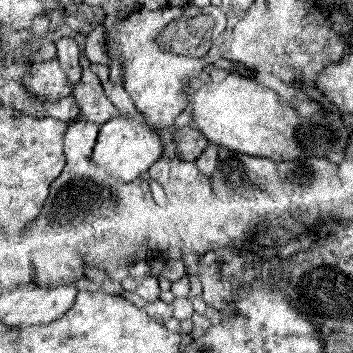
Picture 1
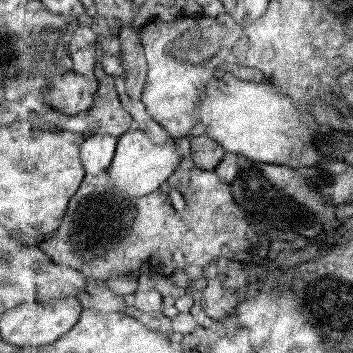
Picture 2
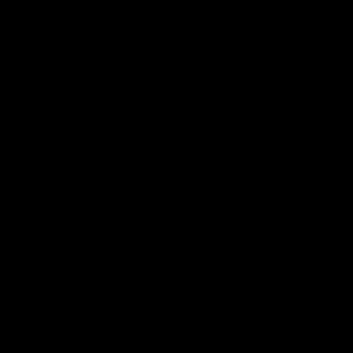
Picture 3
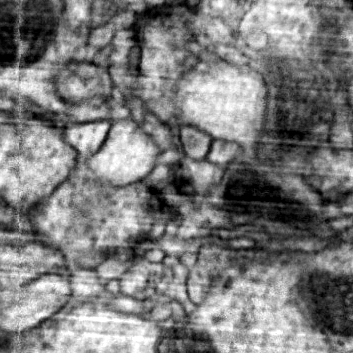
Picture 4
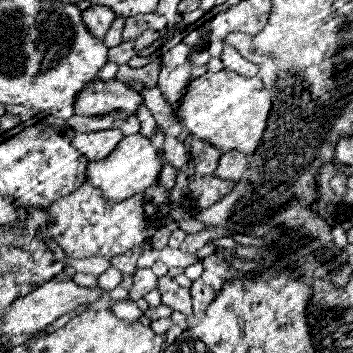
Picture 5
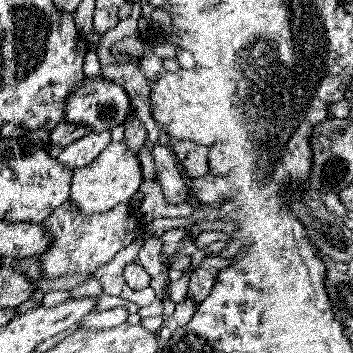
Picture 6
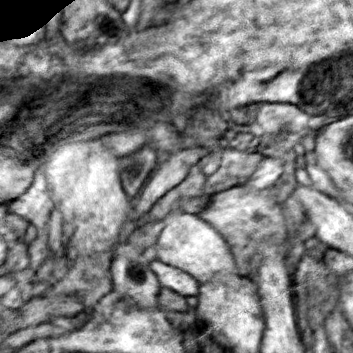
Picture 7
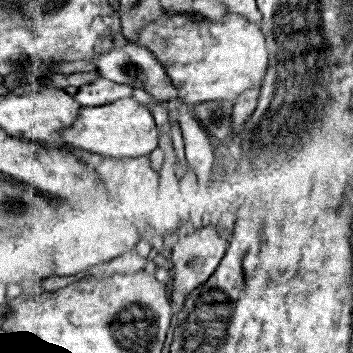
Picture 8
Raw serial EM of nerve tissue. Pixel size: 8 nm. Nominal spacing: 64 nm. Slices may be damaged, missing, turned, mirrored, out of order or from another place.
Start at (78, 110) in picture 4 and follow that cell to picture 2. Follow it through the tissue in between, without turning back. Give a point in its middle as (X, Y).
(108, 117)

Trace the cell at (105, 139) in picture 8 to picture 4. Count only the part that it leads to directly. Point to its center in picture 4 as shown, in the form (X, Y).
(129, 155)

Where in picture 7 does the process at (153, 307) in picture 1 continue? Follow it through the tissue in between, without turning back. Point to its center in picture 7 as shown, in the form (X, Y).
(321, 180)

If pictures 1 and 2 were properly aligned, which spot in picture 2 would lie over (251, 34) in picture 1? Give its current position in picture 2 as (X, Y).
(267, 42)

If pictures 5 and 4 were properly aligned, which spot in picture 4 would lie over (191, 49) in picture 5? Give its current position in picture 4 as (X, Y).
(175, 33)

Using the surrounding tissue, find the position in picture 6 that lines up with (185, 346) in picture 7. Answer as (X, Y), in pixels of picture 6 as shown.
(14, 125)

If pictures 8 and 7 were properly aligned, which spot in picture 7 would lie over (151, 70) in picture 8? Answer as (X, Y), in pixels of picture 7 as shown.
(124, 255)

